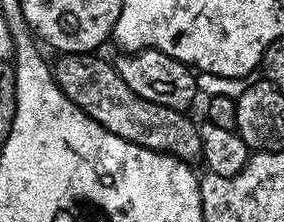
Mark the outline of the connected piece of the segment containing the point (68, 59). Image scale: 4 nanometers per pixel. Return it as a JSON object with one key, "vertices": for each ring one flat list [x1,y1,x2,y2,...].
{"vertices":[[62,52,52,61,53,81,62,94,72,104,79,106,88,116,107,130,115,134,118,140,126,140,142,148,150,148,156,152,166,152,169,156,177,156,180,160,193,162,201,156,201,129,188,120,185,112,167,106,159,106,155,102,147,102,147,98,139,98,119,78,112,63,107,59,100,60,100,55,92,52]]}

